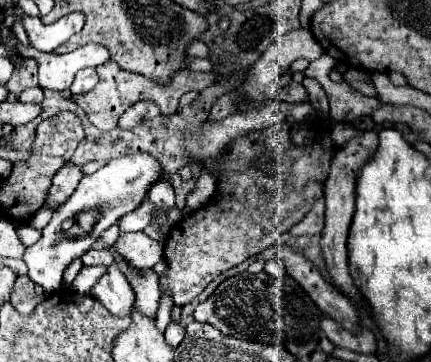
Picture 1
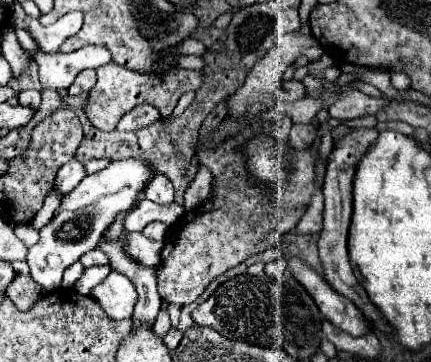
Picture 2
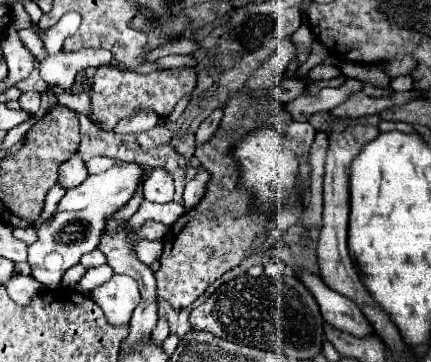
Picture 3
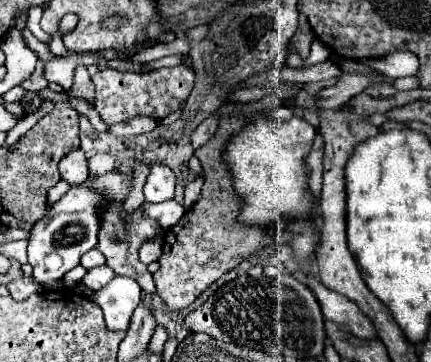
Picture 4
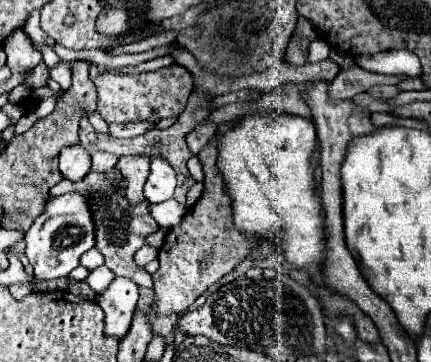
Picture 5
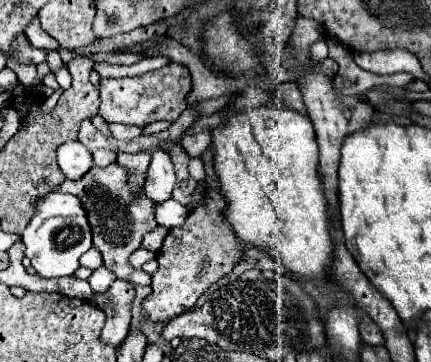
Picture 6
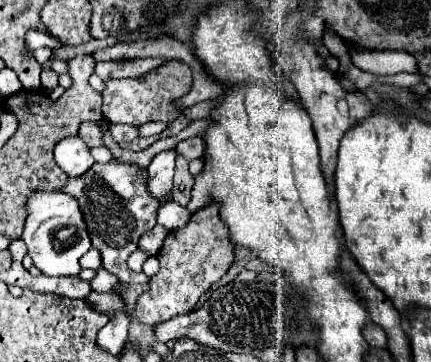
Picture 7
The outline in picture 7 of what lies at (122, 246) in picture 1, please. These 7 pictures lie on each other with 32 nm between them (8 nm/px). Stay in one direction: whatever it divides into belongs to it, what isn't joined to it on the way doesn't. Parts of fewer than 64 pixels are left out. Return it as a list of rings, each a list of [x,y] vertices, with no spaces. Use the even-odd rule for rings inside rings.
[[[136,250],[134,254],[130,254],[130,258],[128,258],[128,268],[132,270],[132,272],[142,272],[142,264],[144,264],[144,260],[148,258],[148,254],[146,252],[140,252],[140,250]]]

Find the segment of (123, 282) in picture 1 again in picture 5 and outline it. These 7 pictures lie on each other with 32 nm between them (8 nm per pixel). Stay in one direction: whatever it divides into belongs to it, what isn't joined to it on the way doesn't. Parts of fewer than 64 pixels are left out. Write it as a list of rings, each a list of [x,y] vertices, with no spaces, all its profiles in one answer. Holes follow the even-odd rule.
[[[116,278],[102,294],[100,306],[106,314],[104,336],[122,340],[130,328],[134,306],[138,300],[138,286],[132,280]]]

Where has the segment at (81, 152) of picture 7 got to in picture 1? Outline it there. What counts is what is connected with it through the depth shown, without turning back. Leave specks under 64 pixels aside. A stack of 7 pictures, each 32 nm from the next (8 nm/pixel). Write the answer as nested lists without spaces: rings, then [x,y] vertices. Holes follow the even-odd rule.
[[[74,162],[64,164],[58,170],[58,174],[54,176],[54,180],[52,180],[52,188],[50,188],[48,196],[46,196],[46,204],[52,204],[54,208],[58,208],[70,196],[70,192],[76,190],[76,186],[78,186],[82,176],[84,176],[82,174],[82,166],[78,166]]]

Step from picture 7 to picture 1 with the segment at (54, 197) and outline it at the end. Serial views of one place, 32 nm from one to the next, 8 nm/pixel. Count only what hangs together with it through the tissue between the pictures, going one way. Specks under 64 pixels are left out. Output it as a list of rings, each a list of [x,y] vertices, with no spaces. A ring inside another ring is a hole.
[[[132,154],[124,158],[110,160],[98,172],[84,176],[80,186],[72,192],[72,196],[54,212],[48,226],[42,230],[42,238],[30,246],[24,254],[24,262],[28,264],[28,276],[42,288],[60,290],[62,286],[62,272],[70,266],[76,258],[86,254],[92,244],[100,238],[100,234],[110,228],[118,218],[136,210],[140,202],[146,198],[148,188],[162,176],[160,166],[148,154]],[[100,210],[100,218],[94,220],[92,226],[86,226],[80,218],[88,212]]]

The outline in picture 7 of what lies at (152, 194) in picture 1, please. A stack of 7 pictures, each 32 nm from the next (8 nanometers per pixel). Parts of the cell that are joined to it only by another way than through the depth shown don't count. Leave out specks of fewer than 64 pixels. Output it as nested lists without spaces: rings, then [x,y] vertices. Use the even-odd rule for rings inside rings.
[[[164,150],[158,152],[150,166],[148,166],[148,190],[150,194],[156,194],[154,198],[164,198],[166,192],[172,190],[172,176],[174,176],[174,160],[176,154],[174,150]]]

